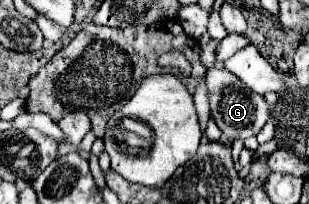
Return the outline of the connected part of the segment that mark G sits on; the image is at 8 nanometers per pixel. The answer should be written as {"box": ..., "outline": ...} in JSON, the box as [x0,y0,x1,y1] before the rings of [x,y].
{"box":[206,66,270,142],"outline":[[[222,66],[210,68],[206,72],[206,88],[208,88],[208,98],[210,98],[210,118],[216,122],[216,126],[222,130],[222,134],[228,140],[234,142],[234,140],[246,140],[250,136],[256,136],[268,122],[270,108],[264,96],[240,84],[240,78],[232,76],[232,72],[226,72],[226,68]]]}

